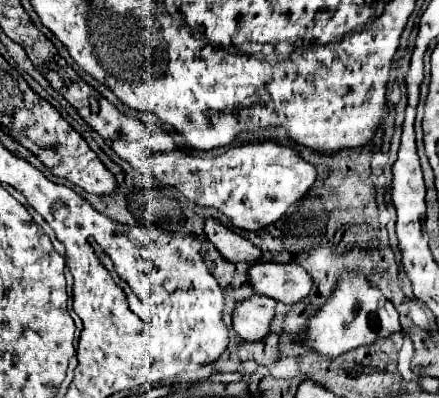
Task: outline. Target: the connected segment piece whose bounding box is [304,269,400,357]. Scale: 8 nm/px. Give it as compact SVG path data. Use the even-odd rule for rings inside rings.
M350 269L342 273L342 279L334 289L332 299L314 317L310 317L308 335L304 337L304 341L314 351L324 353L328 357L336 357L354 347L368 345L376 339L388 337L396 331L400 331L400 323L394 305L366 281L366 275L362 271Z

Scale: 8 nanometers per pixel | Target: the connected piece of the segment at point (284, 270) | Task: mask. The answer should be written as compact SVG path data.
M256 263L250 269L250 283L256 293L294 305L308 297L314 279L298 263Z

